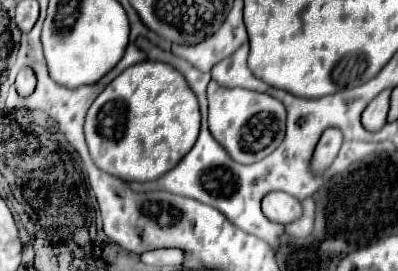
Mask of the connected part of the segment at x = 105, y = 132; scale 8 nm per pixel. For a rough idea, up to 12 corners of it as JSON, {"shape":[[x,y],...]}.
{"shape":[[141,61],[91,103],[97,167],[155,181],[189,153],[185,77]]}

